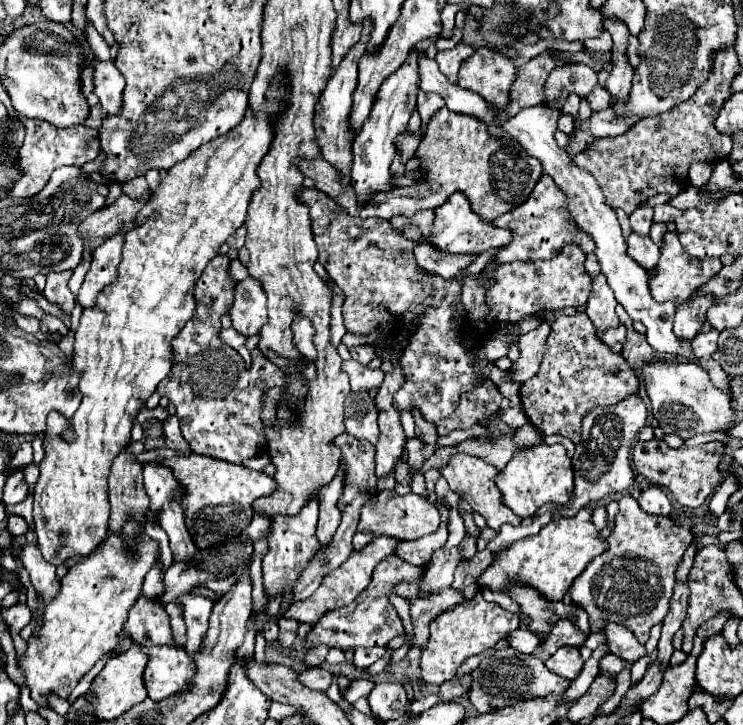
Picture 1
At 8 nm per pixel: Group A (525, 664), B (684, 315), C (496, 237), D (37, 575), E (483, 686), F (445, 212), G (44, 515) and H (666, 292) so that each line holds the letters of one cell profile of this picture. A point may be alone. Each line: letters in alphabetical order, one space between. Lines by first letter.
A E
B
C F
D
G
H

